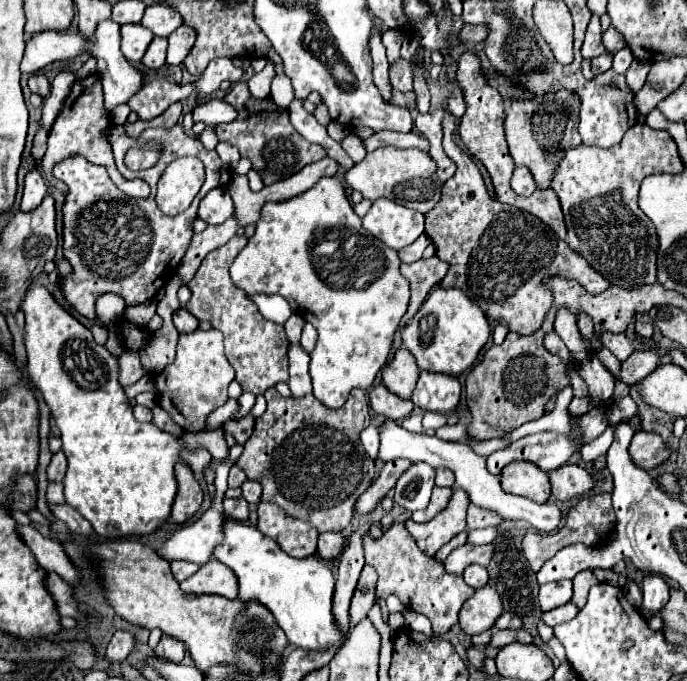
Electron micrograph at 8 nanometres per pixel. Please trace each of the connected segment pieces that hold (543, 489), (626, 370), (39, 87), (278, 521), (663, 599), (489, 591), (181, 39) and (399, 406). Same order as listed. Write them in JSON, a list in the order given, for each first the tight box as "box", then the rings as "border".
[{"box":[500,462,552,504],"border":[[[512,462],[502,470],[500,484],[504,492],[524,496],[540,504],[544,504],[552,494],[548,474],[530,462]]]},{"box":[616,350,660,386],"border":[[[640,350],[634,352],[632,356],[628,356],[628,360],[624,360],[620,364],[620,372],[616,374],[616,378],[628,386],[640,382],[640,378],[648,376],[650,372],[654,372],[658,368],[658,358],[660,354],[654,350]]]},{"box":[28,74,50,98],"border":[[[36,74],[36,76],[32,76],[32,78],[28,80],[28,88],[30,88],[30,92],[32,92],[32,94],[38,94],[38,96],[46,98],[46,96],[48,96],[48,92],[50,92],[50,82],[48,82],[48,78],[46,78],[46,76]]]},{"box":[256,504,318,558],"border":[[[258,504],[256,528],[266,536],[274,538],[292,558],[306,558],[316,552],[318,530],[312,530],[308,522],[288,518],[288,514],[284,514],[284,510],[280,510],[276,504]]]},{"box":[642,574,670,614],"border":[[[648,574],[644,580],[642,580],[642,596],[644,596],[644,602],[642,606],[654,614],[658,614],[666,602],[668,602],[668,596],[670,596],[670,586],[668,582],[662,578],[662,576],[656,576],[656,574]]]},{"box":[460,586,502,636],"border":[[[484,586],[464,602],[460,610],[460,626],[466,634],[476,636],[492,628],[500,614],[502,614],[502,600],[498,592],[492,586]]]},{"box":[166,24,196,64],"border":[[[182,24],[178,30],[174,30],[168,36],[168,58],[166,58],[166,64],[180,64],[188,56],[188,52],[192,50],[194,40],[196,40],[196,34],[188,26]]]},{"box":[368,386,414,422],"border":[[[374,386],[368,394],[368,400],[370,400],[370,406],[376,414],[380,416],[386,416],[386,418],[392,418],[394,422],[400,422],[402,418],[410,416],[410,412],[414,410],[412,402],[410,400],[404,400],[392,392],[388,392],[386,386]]]}]

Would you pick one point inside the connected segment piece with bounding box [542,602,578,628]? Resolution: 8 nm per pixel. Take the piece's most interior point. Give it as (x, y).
(560, 615)

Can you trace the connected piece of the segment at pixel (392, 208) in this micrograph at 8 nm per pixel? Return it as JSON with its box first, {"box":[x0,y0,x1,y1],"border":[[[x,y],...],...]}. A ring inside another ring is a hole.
{"box":[362,198,424,250],"border":[[[386,198],[374,200],[362,220],[364,228],[392,250],[410,246],[424,232],[424,216]]]}

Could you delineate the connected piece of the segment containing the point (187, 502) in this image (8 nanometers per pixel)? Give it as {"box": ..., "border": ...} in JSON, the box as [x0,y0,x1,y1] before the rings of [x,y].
{"box":[172,460,202,524],"border":[[[178,460],[176,464],[176,480],[178,480],[178,494],[172,506],[172,520],[184,524],[202,504],[202,488],[194,478],[194,472],[188,464]]]}

